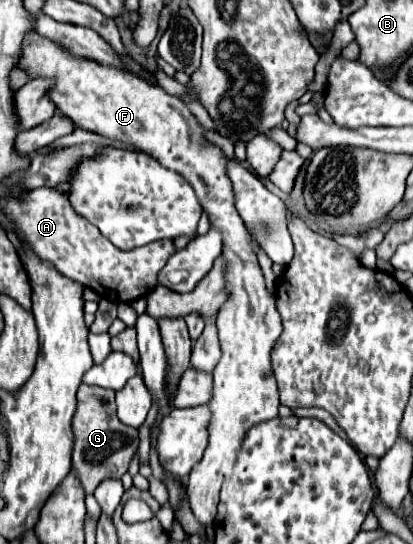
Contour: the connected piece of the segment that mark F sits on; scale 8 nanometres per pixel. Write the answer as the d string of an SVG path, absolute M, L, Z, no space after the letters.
M30 33L24 39L20 67L32 77L56 79L50 97L56 107L74 121L76 127L98 133L110 141L132 145L136 151L150 155L162 167L178 171L196 191L210 225L214 225L222 235L222 257L226 263L224 281L228 289L228 297L216 315L222 357L212 373L214 387L208 401L212 413L208 425L208 447L200 463L192 467L188 479L188 499L196 519L204 525L212 525L226 471L230 471L236 463L236 453L242 447L248 429L256 423L278 417L280 407L270 353L282 333L282 321L274 303L274 295L264 285L252 245L252 235L234 207L232 183L226 175L228 161L220 147L208 145L200 121L190 113L184 101L168 95L162 87L138 79L132 73L104 67L94 61L76 59L68 51L60 49L60 45L44 39L38 33Z

